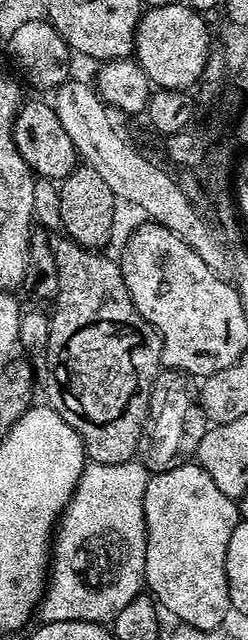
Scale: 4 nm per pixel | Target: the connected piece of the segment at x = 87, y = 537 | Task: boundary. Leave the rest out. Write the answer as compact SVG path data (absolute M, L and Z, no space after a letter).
M139 460L122 464L100 464L89 461L76 485L72 499L58 519L58 529L50 547L50 577L38 607L41 623L58 620L111 623L112 619L142 593L146 583L146 516L144 497L150 477Z

